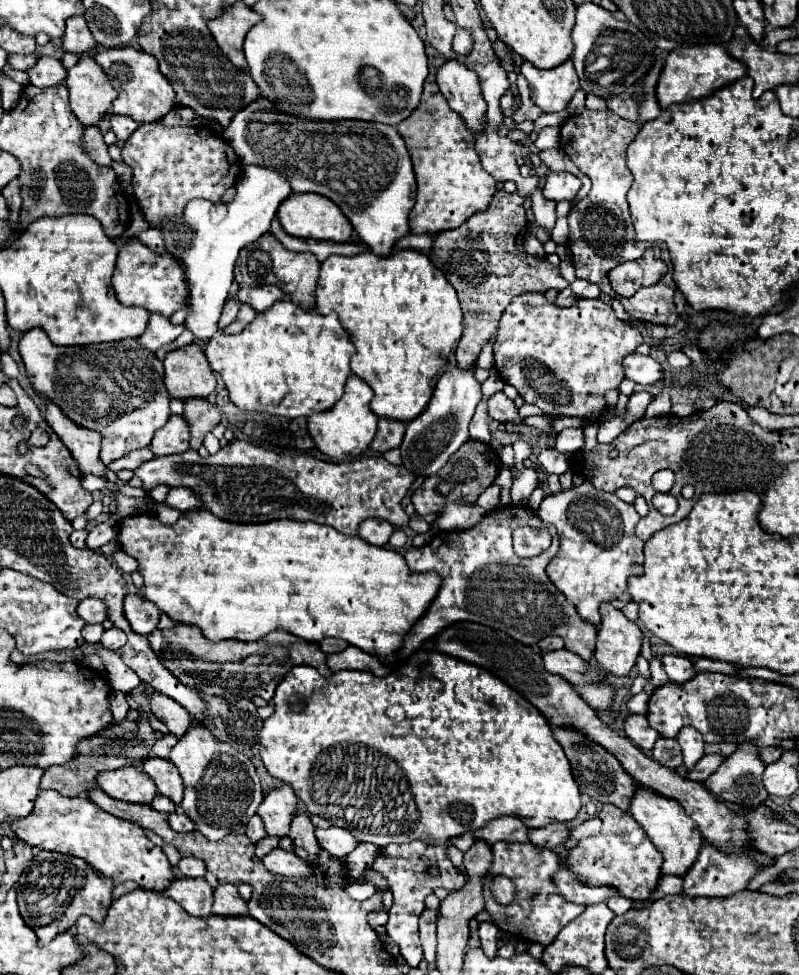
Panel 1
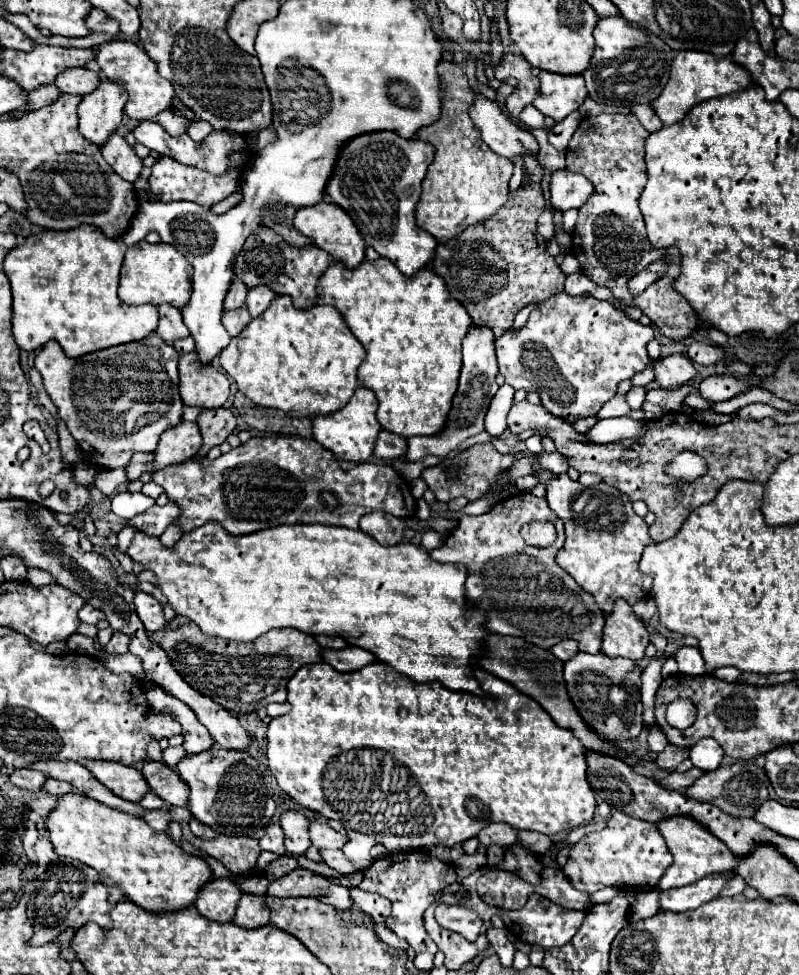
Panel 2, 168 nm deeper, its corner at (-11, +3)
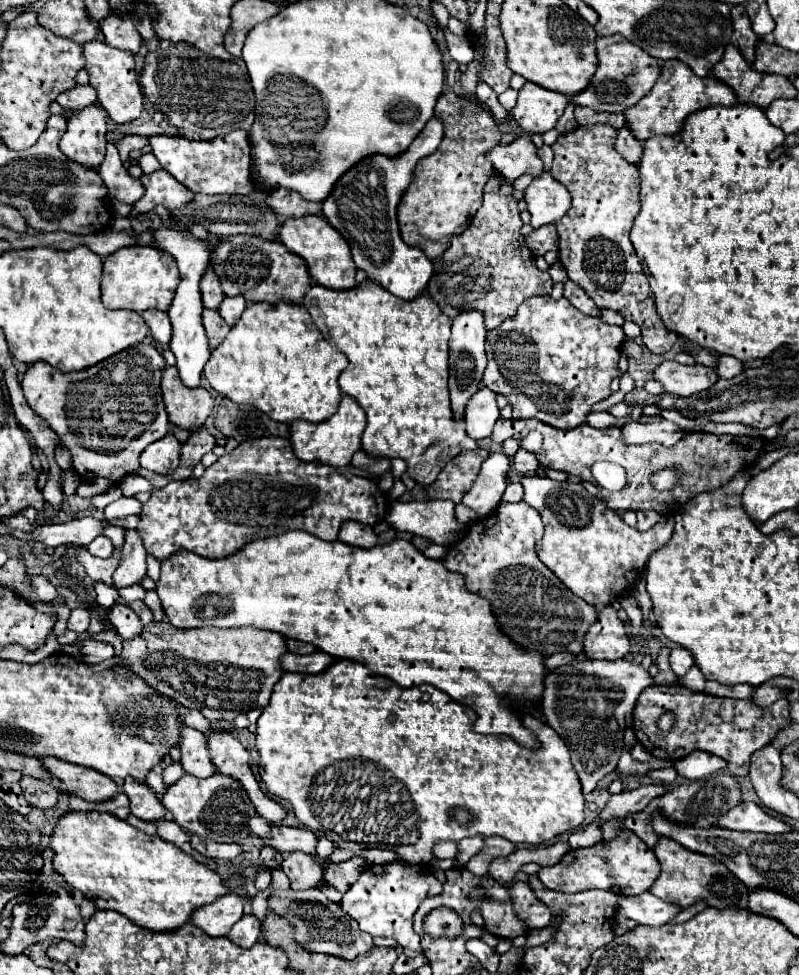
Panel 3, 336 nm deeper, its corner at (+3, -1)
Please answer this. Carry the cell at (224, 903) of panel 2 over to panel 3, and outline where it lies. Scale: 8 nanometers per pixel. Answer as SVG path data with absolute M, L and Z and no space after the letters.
M230 893L212 905L196 909L192 923L204 929L210 937L226 937L230 933L230 927L234 927L234 923L244 915L242 907L242 899L236 893Z

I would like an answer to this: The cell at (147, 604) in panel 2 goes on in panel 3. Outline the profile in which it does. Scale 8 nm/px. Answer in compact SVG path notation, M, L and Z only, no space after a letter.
M112 605L106 613L108 623L116 629L122 639L134 639L142 633L142 623L138 615L126 605Z

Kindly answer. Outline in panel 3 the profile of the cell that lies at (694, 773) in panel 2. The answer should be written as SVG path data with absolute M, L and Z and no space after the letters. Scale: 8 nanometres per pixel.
M642 785L634 791L622 791L618 795L612 795L608 799L606 807L602 809L600 819L602 819L603 824L614 819L614 817L624 819L626 815L642 811L654 797L658 797L662 793L666 793L664 785Z

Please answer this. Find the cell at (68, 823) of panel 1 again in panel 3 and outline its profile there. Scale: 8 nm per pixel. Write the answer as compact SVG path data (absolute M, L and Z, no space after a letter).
M66 813L54 825L50 851L56 873L60 873L84 897L92 899L96 909L118 911L132 923L150 931L176 931L190 921L198 907L214 903L214 899L232 893L216 871L198 863L192 855L186 855L176 845L166 843L156 835L148 835L110 813Z

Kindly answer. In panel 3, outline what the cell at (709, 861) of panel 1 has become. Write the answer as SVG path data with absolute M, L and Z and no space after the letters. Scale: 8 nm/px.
M650 891L638 895L638 897L626 897L620 895L618 899L618 915L626 919L634 919L640 925L664 925L670 919L674 919L680 913L678 905L666 903L652 895Z

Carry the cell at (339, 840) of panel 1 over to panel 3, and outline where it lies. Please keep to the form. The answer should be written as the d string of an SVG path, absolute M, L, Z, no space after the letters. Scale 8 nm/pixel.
M272 825L272 833L264 839L264 845L280 851L280 853L312 853L316 849L318 837L304 827L286 827L286 825Z

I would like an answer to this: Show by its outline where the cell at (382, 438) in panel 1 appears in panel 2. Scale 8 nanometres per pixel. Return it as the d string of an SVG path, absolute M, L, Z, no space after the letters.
M380 431L376 447L374 447L374 455L380 459L398 459L402 455L406 455L406 439L400 439L400 435L392 435L390 431Z

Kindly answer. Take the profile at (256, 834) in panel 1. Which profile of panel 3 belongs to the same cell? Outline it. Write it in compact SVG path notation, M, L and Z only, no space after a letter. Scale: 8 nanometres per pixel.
M262 847L262 851L260 851L260 865L266 869L278 869L282 859L284 859L284 855L274 851L272 847Z

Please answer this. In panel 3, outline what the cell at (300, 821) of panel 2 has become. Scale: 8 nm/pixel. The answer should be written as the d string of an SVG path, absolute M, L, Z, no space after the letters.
M290 853L284 863L282 871L290 877L292 889L318 889L324 885L324 871L320 863L314 863L314 857L306 853Z

